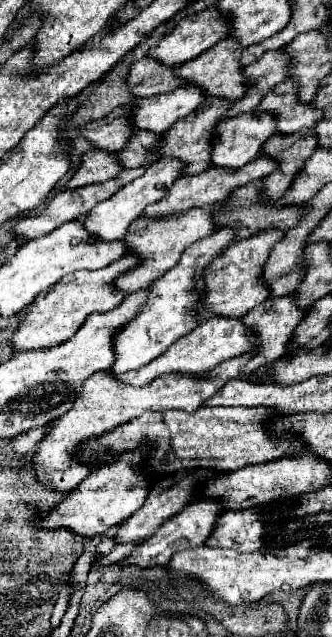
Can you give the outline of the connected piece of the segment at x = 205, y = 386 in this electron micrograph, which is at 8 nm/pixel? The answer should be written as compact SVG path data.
M240 354L238 358L226 360L214 370L214 374L208 374L206 378L178 378L174 374L166 374L166 378L156 378L154 382L150 382L150 386L144 388L122 386L122 382L114 382L110 372L92 374L78 388L74 406L60 418L52 420L46 436L38 442L38 448L32 454L32 470L36 478L46 486L52 486L54 490L72 490L78 482L82 482L82 478L86 478L90 470L86 470L86 466L78 466L78 462L70 462L70 446L78 446L78 442L86 442L86 438L92 438L94 434L104 434L106 430L112 430L114 426L120 426L122 422L136 418L138 414L144 414L148 410L162 412L174 408L194 412L230 378L238 378L242 368L246 366L246 360L250 360L250 354Z

